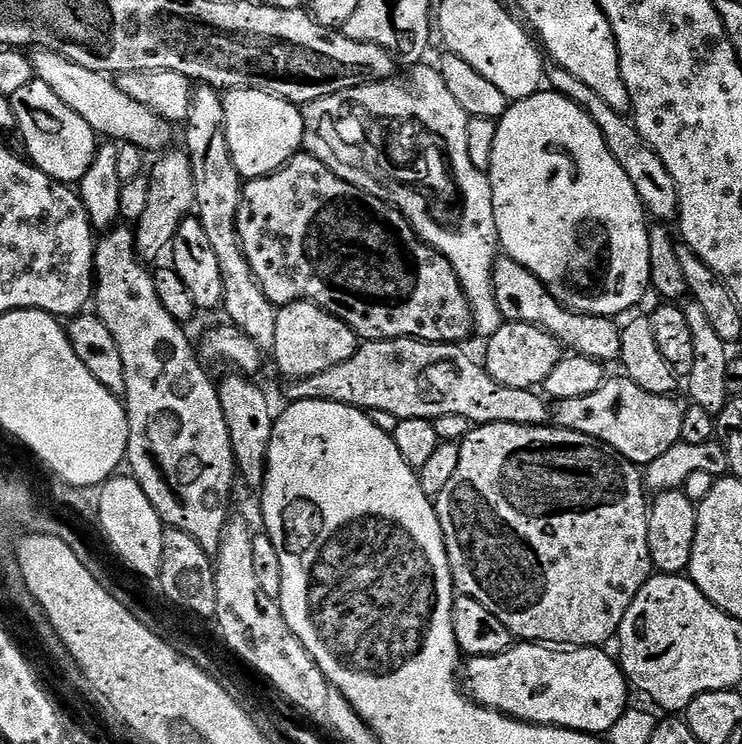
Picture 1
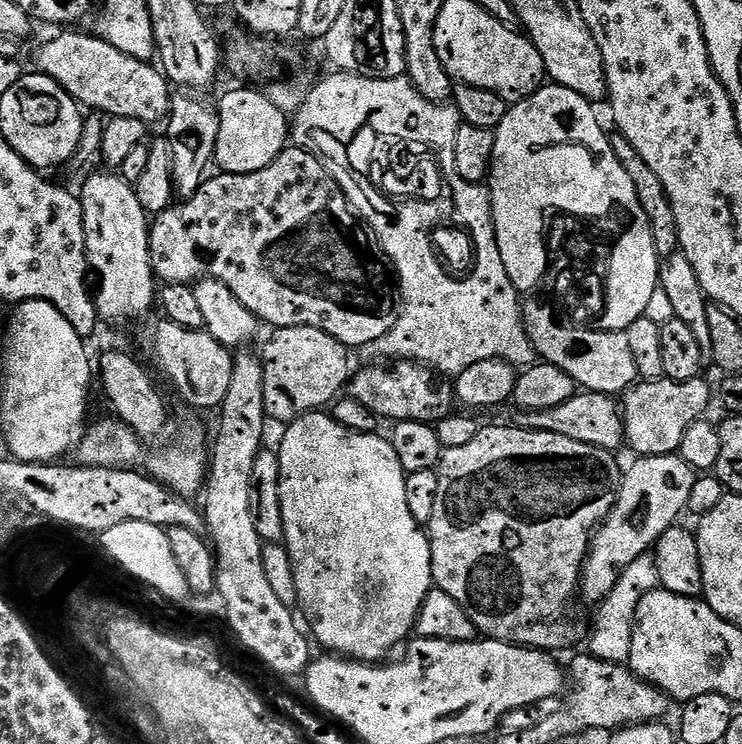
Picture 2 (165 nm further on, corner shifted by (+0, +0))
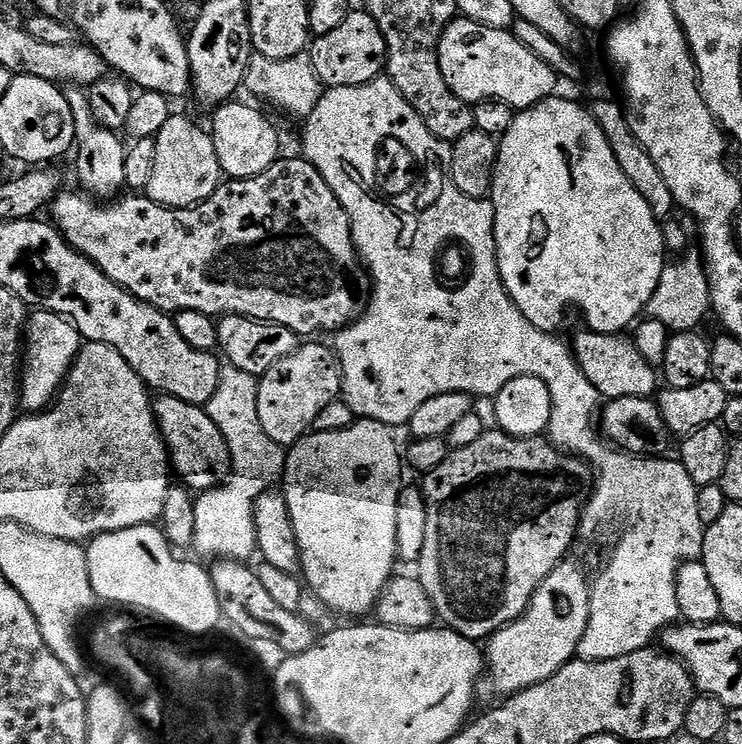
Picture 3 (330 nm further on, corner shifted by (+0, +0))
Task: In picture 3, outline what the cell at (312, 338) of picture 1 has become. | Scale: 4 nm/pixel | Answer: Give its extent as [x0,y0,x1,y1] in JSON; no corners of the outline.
[258,342,344,446]

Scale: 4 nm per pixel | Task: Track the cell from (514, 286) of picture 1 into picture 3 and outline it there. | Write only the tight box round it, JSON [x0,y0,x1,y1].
[570,331,657,401]

